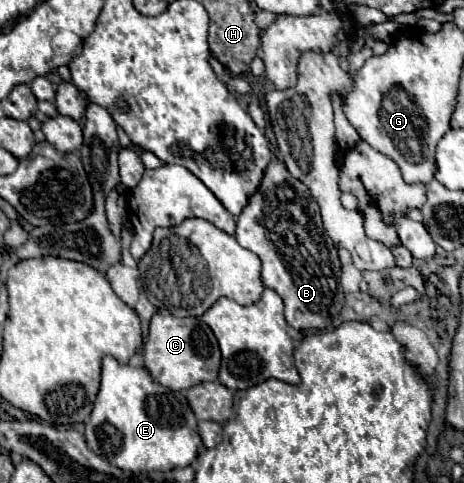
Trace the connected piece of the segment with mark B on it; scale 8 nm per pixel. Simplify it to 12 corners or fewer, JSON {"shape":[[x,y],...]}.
{"shape":[[275,158],[237,218],[295,330],[327,330],[341,264]]}

